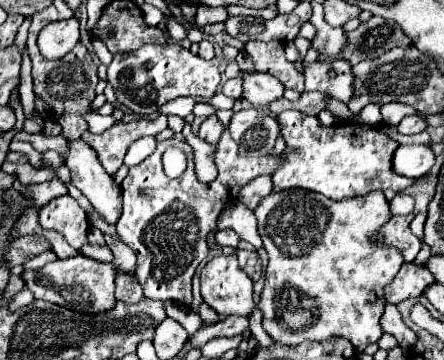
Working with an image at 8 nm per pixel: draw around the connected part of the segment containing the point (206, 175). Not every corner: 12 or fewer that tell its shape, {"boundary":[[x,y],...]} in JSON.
{"boundary":[[190,124],[182,136],[194,150],[196,178],[212,182],[218,174],[210,145],[192,134]]}

